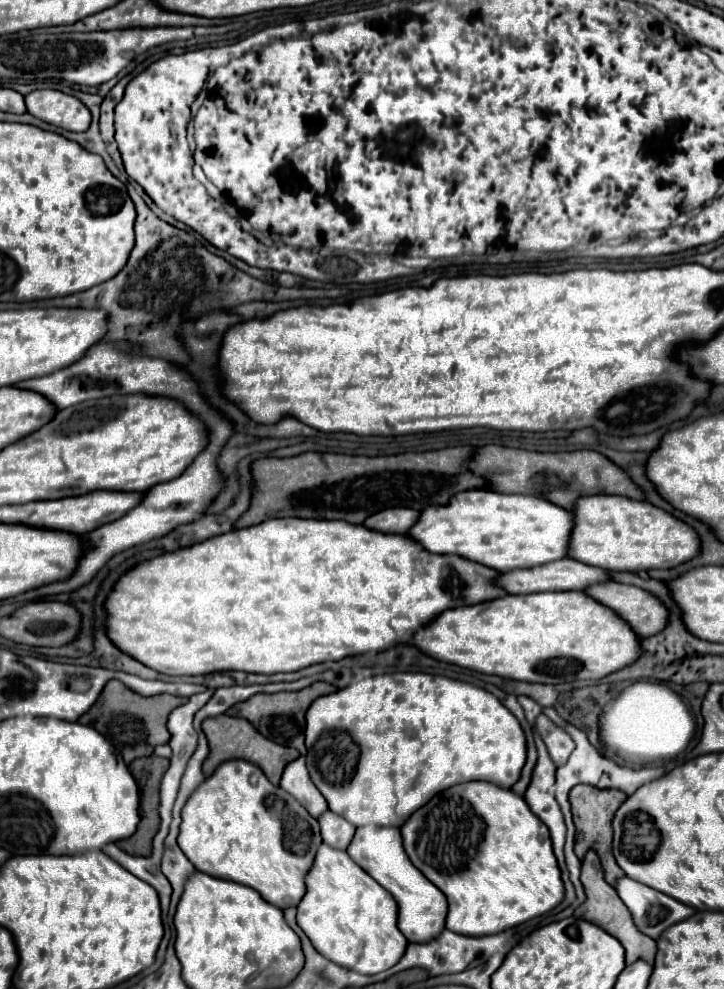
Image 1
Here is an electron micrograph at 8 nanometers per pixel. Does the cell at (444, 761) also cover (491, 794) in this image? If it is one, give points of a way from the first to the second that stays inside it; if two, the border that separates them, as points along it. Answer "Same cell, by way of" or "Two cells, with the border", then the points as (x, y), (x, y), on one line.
Two cells, with the border (418, 810), (426, 805), (432, 797), (435, 797), (435, 794), (468, 781), (489, 781), (506, 789), (512, 788)

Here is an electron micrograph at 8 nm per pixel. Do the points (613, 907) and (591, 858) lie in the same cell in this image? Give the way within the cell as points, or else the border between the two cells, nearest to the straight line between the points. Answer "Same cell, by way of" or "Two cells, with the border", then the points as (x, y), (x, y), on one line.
Same cell, by way of (611, 907)

